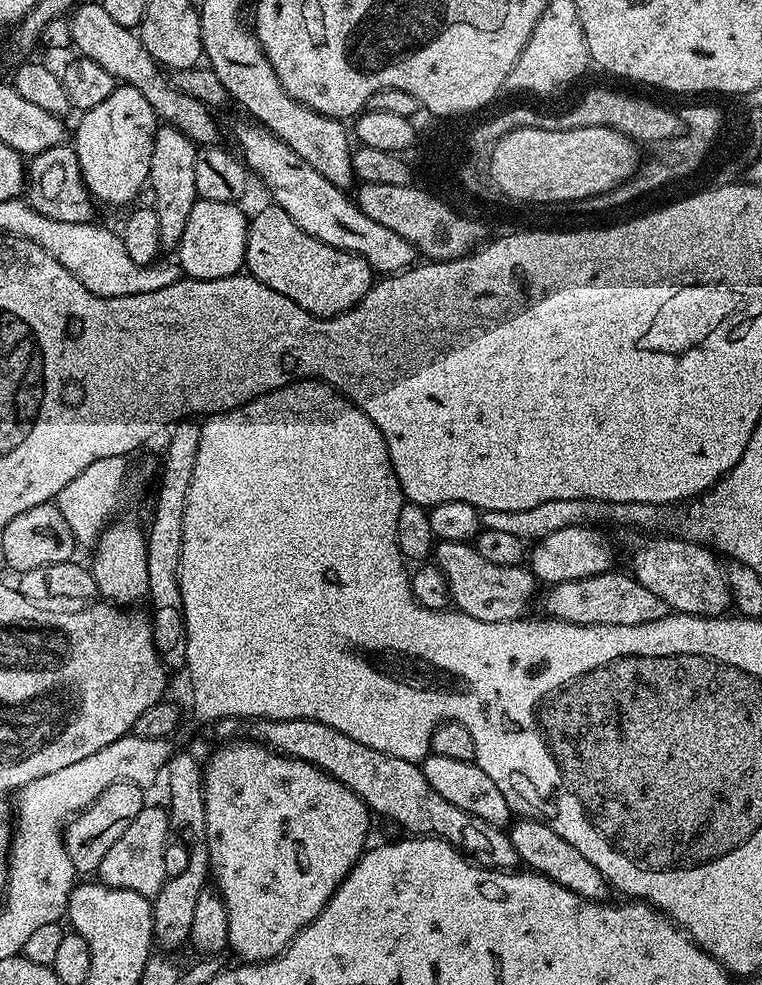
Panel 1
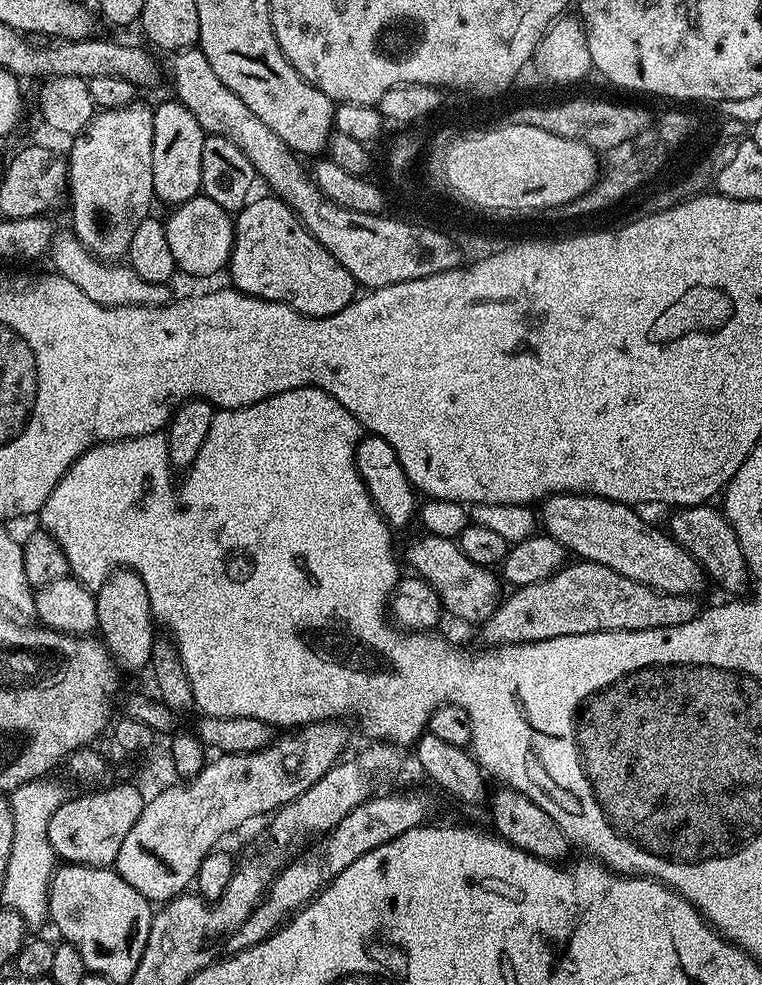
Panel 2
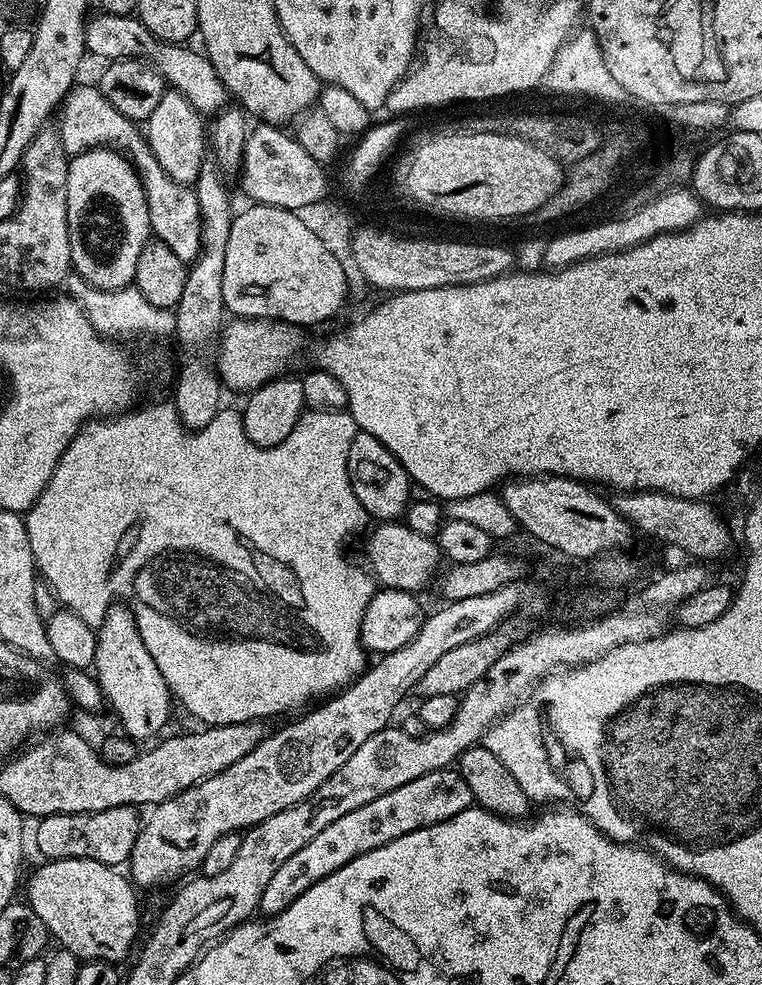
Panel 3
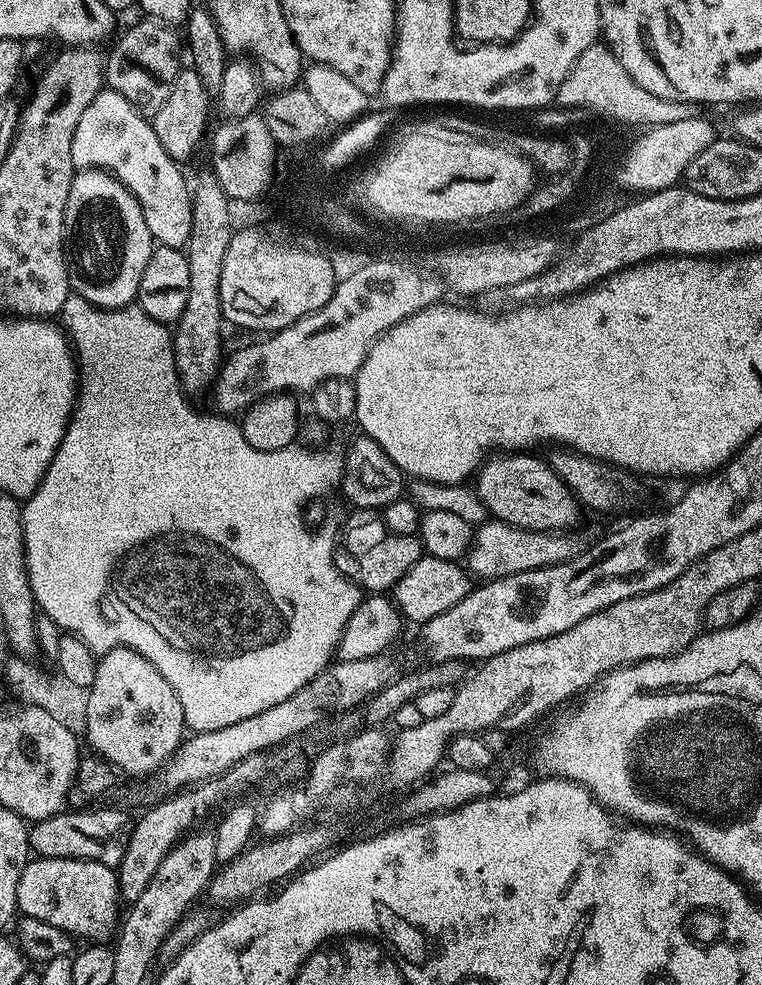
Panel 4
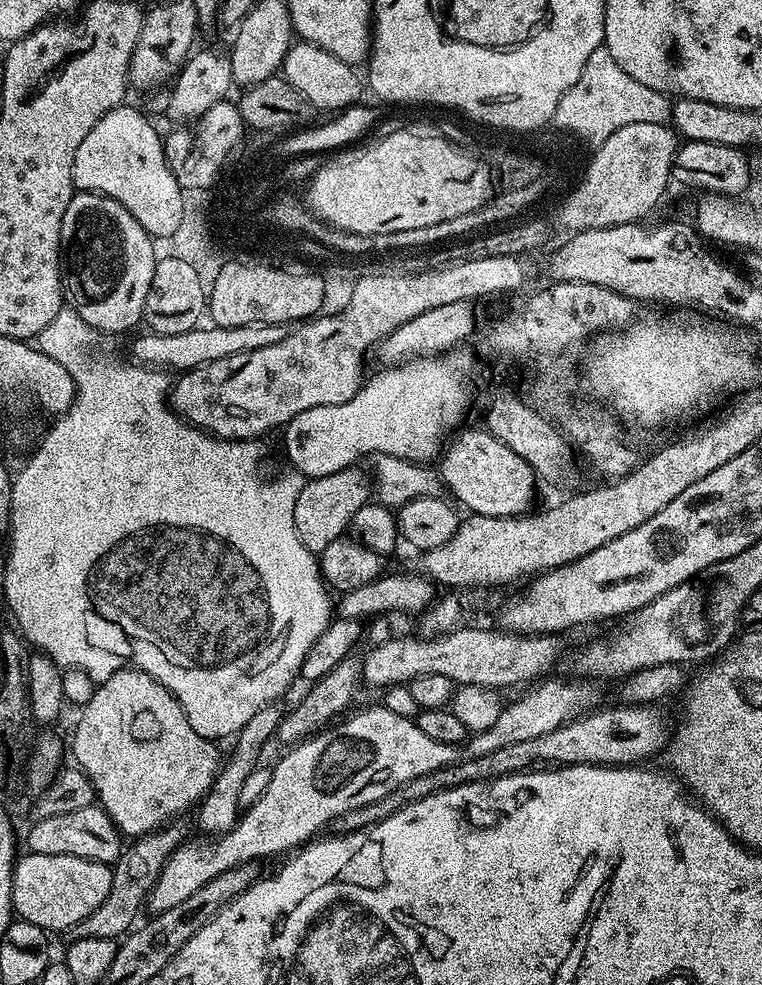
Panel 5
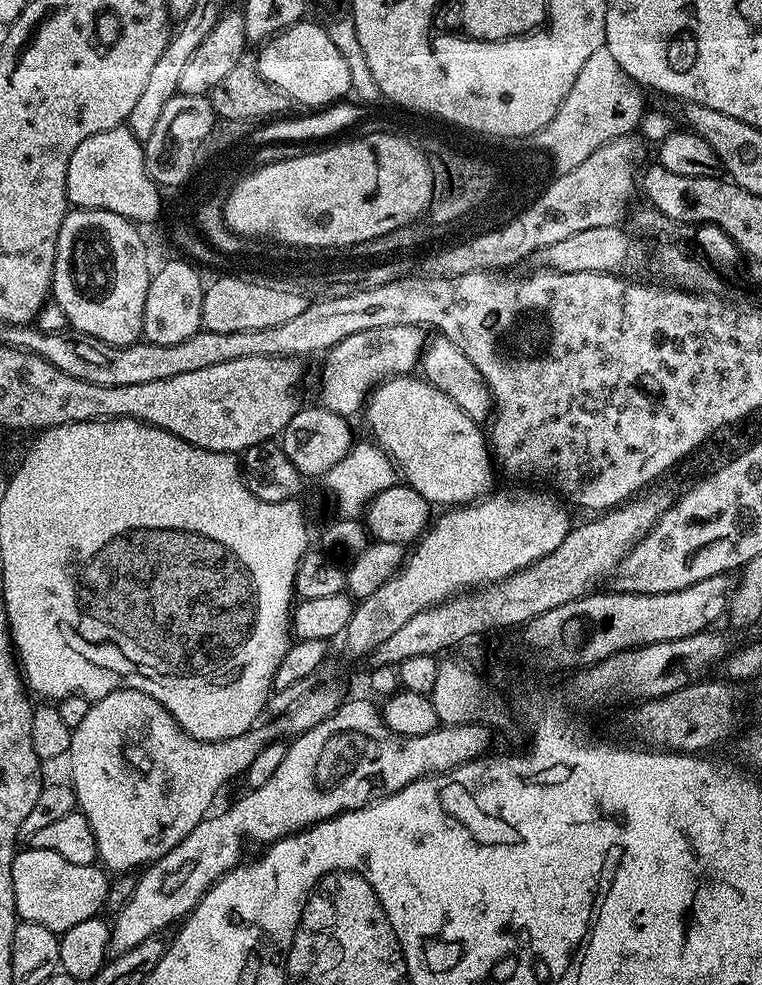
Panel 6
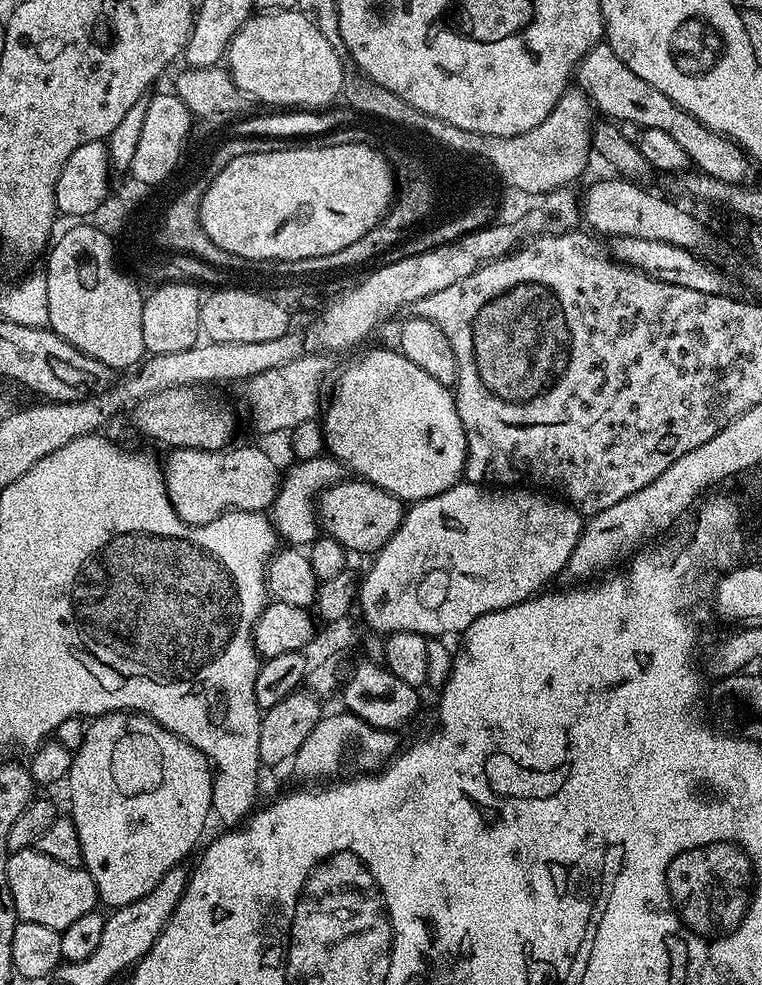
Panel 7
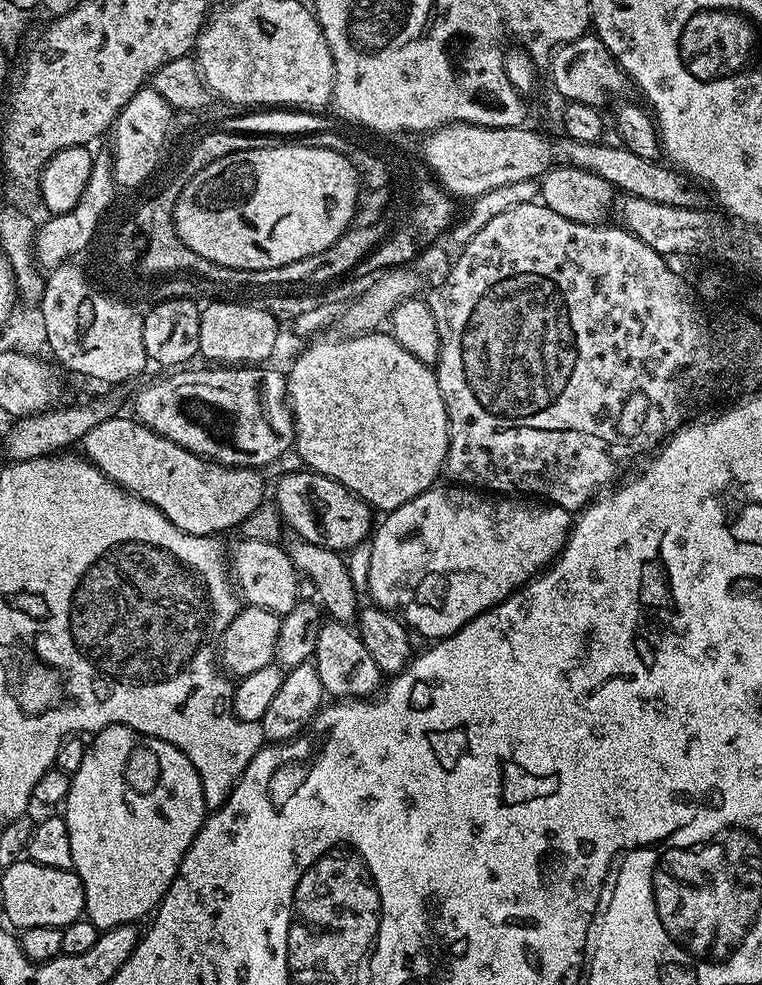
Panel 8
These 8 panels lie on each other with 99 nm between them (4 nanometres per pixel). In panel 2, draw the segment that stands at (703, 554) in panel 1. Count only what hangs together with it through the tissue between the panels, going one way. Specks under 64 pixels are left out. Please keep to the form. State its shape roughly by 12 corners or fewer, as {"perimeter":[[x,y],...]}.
{"perimeter":[[580,492],[538,508],[573,557],[666,594],[704,568],[630,504]]}

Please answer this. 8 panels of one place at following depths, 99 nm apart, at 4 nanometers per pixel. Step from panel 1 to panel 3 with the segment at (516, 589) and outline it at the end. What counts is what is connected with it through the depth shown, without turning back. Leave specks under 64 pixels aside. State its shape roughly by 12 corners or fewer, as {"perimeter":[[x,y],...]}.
{"perimeter":[[380,522],[368,540],[377,585],[423,593],[442,568],[435,539]]}

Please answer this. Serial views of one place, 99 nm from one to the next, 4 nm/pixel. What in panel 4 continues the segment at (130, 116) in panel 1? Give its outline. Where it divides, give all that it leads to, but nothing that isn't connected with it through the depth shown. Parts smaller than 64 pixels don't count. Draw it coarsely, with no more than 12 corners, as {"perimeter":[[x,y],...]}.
{"perimeter":[[77,171],[64,226],[75,295],[139,297],[154,247],[138,198]]}

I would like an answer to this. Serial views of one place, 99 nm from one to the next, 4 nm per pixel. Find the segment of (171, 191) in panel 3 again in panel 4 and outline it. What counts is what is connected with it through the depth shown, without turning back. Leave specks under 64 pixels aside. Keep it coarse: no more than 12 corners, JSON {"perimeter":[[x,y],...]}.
{"perimeter":[[110,87],[70,146],[132,191],[156,244],[183,249],[192,193],[152,121]]}

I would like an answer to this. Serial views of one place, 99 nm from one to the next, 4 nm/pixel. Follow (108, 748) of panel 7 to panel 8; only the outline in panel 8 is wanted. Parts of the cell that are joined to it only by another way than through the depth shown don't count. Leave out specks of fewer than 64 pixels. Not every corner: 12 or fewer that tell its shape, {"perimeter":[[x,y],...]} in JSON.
{"perimeter":[[111,724],[62,805],[84,916],[155,913],[204,825],[194,762]]}

